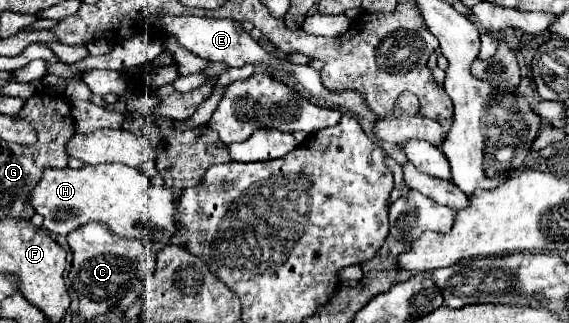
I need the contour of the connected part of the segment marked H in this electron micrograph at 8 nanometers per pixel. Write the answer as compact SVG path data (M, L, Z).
M105 163L105 165L83 165L81 169L45 169L37 187L31 191L31 203L35 213L43 215L43 229L55 235L67 235L89 221L97 221L107 225L113 233L121 237L135 237L141 241L149 241L157 249L167 243L175 243L175 207L177 201L173 199L171 189L167 187L153 187L149 179L135 167L127 167L121 163Z

